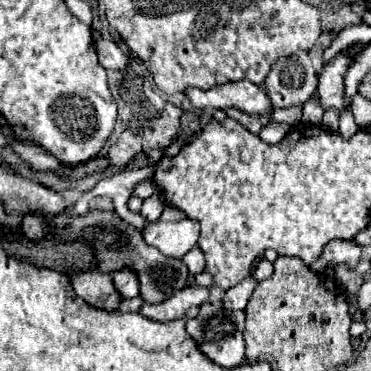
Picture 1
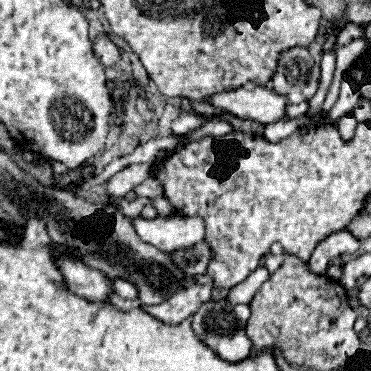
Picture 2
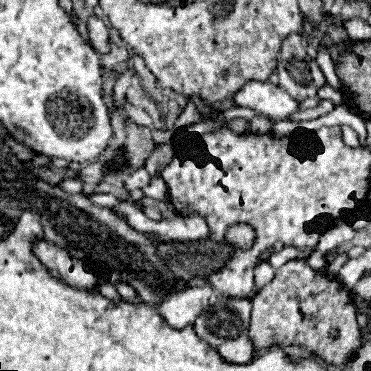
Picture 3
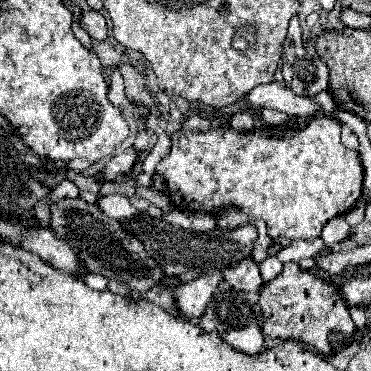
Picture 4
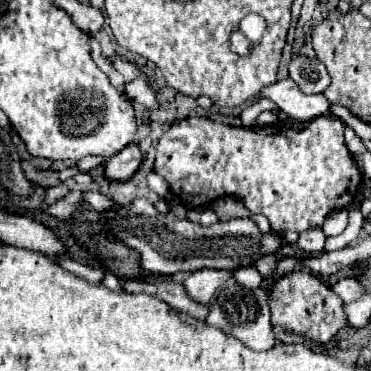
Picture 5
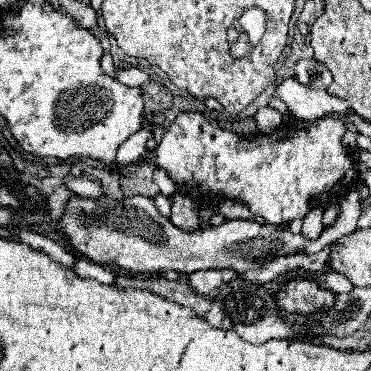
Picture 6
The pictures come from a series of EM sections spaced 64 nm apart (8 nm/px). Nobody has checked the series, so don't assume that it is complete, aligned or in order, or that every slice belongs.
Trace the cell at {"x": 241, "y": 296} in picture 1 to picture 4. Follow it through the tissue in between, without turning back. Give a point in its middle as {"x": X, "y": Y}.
{"x": 272, "y": 268}

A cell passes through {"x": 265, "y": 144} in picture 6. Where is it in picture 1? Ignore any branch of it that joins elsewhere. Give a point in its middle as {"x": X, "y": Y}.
{"x": 247, "y": 195}

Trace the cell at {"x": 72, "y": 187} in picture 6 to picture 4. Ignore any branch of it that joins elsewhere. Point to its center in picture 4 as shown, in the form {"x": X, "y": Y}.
{"x": 117, "y": 208}

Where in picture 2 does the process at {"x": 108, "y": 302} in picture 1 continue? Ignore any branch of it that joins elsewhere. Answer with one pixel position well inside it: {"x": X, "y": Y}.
{"x": 82, "y": 281}

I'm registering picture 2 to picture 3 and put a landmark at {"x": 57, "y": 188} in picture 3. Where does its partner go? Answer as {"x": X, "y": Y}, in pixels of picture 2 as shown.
{"x": 63, "y": 192}

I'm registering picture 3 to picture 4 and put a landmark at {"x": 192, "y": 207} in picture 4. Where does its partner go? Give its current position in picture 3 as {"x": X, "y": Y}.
{"x": 193, "y": 210}

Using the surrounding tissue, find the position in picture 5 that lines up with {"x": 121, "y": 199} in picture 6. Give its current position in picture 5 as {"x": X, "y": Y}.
{"x": 120, "y": 202}

